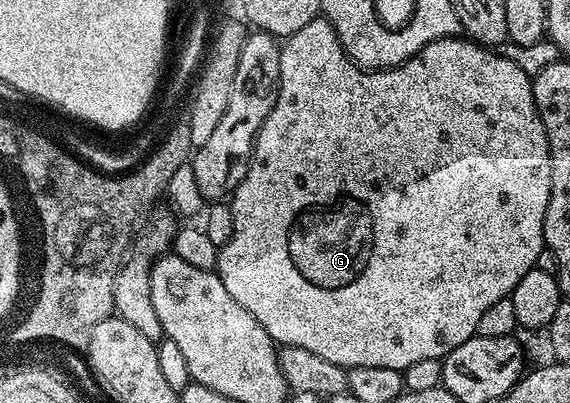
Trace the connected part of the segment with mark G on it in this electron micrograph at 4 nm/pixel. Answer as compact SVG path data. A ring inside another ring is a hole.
M317 18L306 22L306 26L302 26L302 30L298 30L283 41L280 49L280 89L276 95L276 104L256 136L256 144L252 147L252 161L248 164L246 174L230 197L234 214L234 234L230 234L230 242L226 242L219 249L214 271L220 277L222 286L226 286L226 290L230 290L230 298L234 298L234 302L238 302L238 306L246 306L246 310L250 310L250 314L254 314L254 318L258 318L258 322L266 330L266 334L270 334L270 338L275 340L277 345L302 346L302 350L310 350L310 354L318 354L318 358L326 358L326 362L334 362L346 370L358 366L390 366L390 370L403 370L414 366L414 362L423 362L426 358L440 360L447 356L450 350L454 350L454 346L462 346L462 342L466 342L470 337L476 335L478 318L482 318L485 310L489 306L494 306L494 302L509 299L514 286L518 286L518 282L522 282L522 274L526 274L531 268L539 265L540 254L546 248L544 219L546 218L546 206L550 202L551 181L550 146L546 138L546 130L542 126L542 118L538 114L534 102L532 77L525 74L522 66L514 66L514 62L510 62L510 58L506 58L491 47L477 44L471 38L444 36L440 40L430 42L421 52L414 54L405 64L399 64L397 68L381 68L379 70L359 68L344 52L344 47L341 46L338 34L331 22Z

